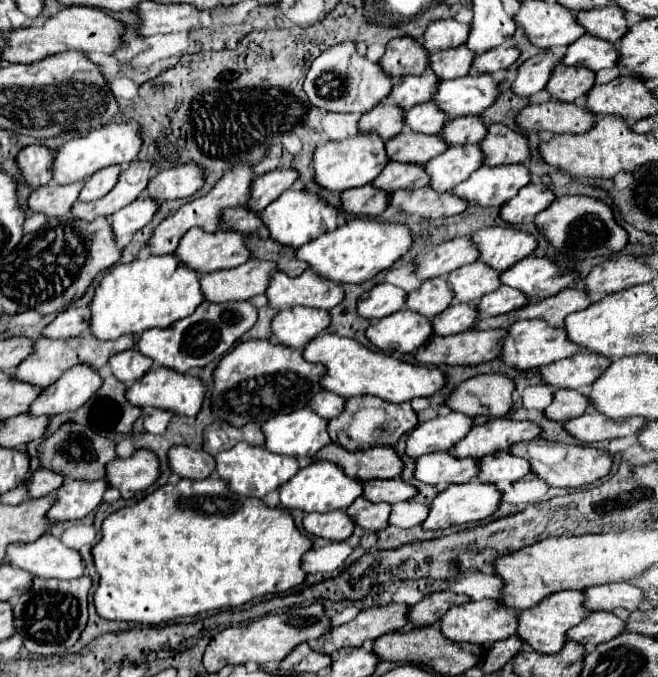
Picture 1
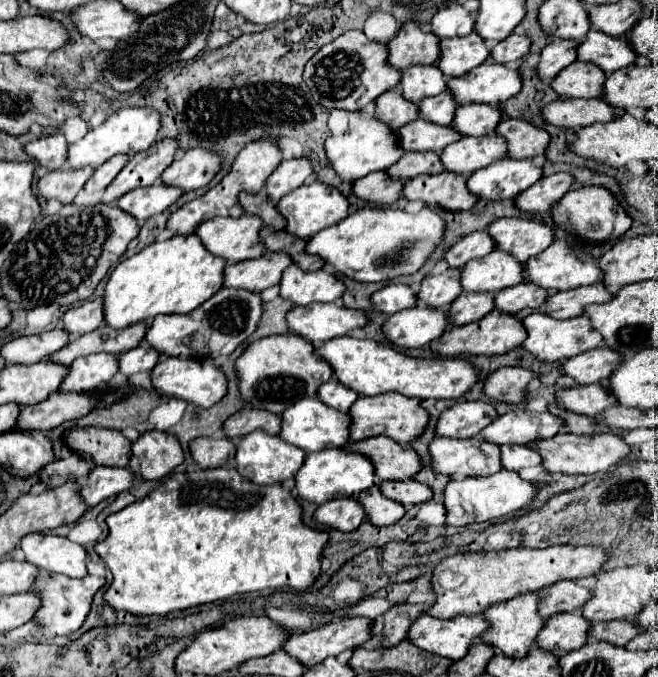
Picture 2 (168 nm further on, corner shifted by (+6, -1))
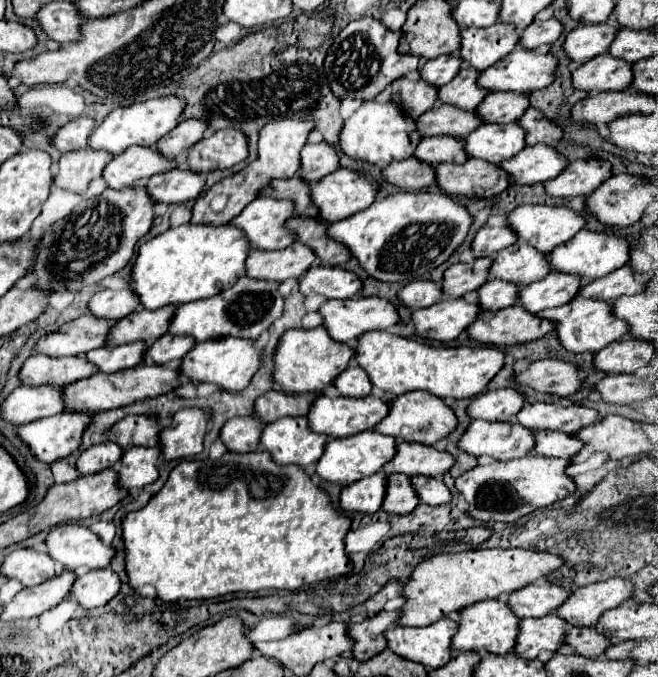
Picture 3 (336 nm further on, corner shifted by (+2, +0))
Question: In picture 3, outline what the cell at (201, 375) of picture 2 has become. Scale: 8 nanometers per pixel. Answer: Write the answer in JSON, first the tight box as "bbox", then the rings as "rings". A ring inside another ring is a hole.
{"bbox":[180,337,262,391],"rings":[[[222,337],[220,341],[202,341],[196,343],[194,349],[182,359],[180,371],[190,381],[200,383],[216,383],[226,391],[242,391],[254,373],[262,365],[262,349],[256,341],[244,341],[240,337]]]}

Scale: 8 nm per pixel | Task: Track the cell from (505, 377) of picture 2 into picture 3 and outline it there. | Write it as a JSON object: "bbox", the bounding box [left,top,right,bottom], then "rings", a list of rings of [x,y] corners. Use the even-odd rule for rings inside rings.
{"bbox":[516,359,584,397],"rings":[[[560,359],[534,361],[528,371],[516,373],[516,383],[558,397],[568,397],[580,391],[582,381],[584,377],[580,375],[580,367],[576,363],[568,363]]]}

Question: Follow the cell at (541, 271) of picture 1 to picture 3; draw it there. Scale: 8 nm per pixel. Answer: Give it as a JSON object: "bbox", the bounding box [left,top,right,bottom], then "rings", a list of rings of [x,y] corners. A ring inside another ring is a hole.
{"bbox":[548,229,630,281],"rings":[[[582,229],[580,233],[576,233],[576,237],[564,245],[560,245],[558,249],[554,249],[548,255],[548,261],[552,265],[554,271],[562,271],[562,273],[578,273],[580,277],[592,281],[598,277],[604,277],[620,267],[624,267],[628,263],[628,245],[630,239],[622,237],[622,235],[612,235],[612,233],[596,233],[590,229]]]}

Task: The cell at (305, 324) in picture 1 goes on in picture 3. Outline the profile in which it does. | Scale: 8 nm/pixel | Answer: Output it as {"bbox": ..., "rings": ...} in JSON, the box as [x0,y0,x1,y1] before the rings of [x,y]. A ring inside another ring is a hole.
{"bbox":[320,295,400,343],"rings":[[[356,295],[352,299],[332,299],[320,307],[320,313],[324,315],[324,327],[328,329],[330,337],[340,341],[340,343],[350,343],[366,331],[390,329],[400,321],[396,305],[384,297],[360,297],[360,295]]]}

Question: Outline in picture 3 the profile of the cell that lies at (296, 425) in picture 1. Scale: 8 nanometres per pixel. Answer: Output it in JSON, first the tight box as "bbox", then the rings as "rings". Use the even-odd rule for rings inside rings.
{"bbox":[308,395,390,437],"rings":[[[322,395],[318,397],[308,413],[308,421],[310,421],[310,429],[318,431],[318,433],[326,433],[328,437],[348,437],[348,435],[356,435],[368,429],[374,429],[384,415],[388,415],[390,411],[390,401],[388,399],[378,399],[378,397],[340,397],[340,395]]]}

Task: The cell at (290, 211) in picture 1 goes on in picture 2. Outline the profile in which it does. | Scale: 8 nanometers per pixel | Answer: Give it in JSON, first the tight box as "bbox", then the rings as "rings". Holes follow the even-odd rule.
{"bbox":[276,182,348,238],"rings":[[[312,182],[312,184],[304,184],[304,186],[292,190],[284,198],[280,198],[280,202],[276,204],[276,210],[280,210],[280,214],[284,214],[284,218],[288,218],[288,226],[284,228],[284,230],[288,230],[288,234],[296,234],[298,238],[312,238],[316,232],[320,232],[320,230],[332,226],[334,222],[340,222],[344,216],[348,216],[348,200],[336,188],[322,184],[322,182]]]}

